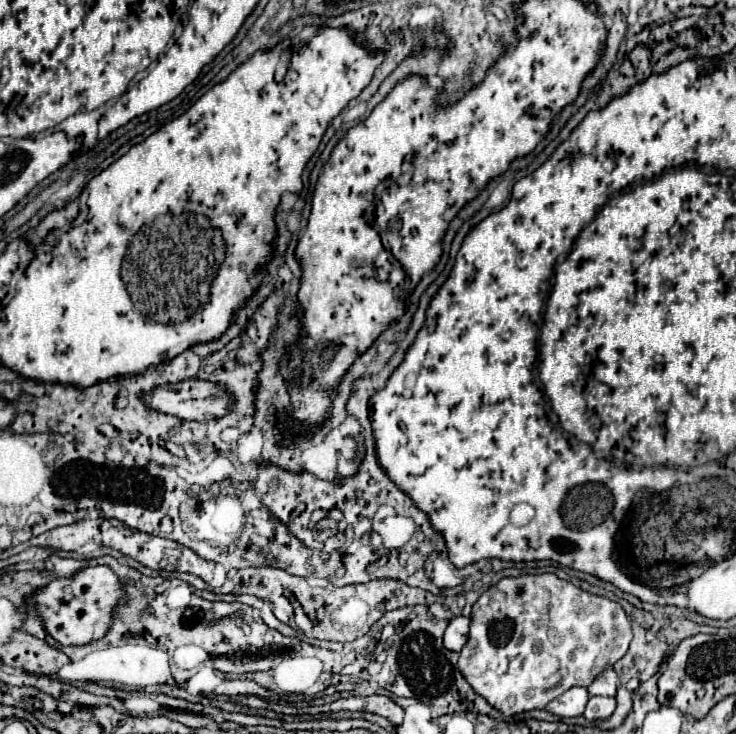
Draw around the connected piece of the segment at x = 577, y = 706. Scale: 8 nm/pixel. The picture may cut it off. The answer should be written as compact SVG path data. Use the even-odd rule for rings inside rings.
M571 688L567 692L563 692L559 698L551 700L545 710L559 716L559 718L573 718L573 716L581 716L585 710L585 704L589 700L587 688Z

